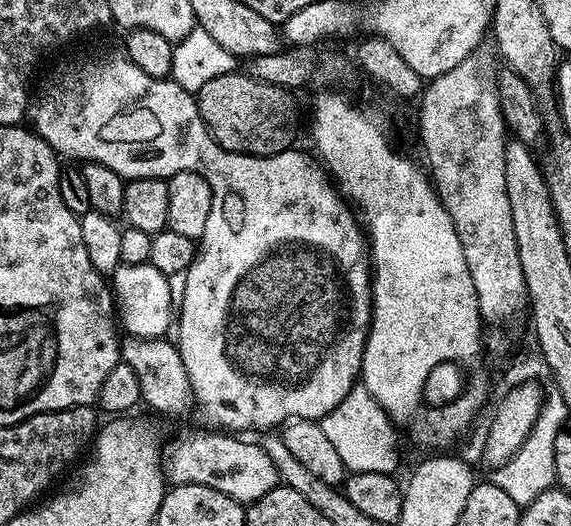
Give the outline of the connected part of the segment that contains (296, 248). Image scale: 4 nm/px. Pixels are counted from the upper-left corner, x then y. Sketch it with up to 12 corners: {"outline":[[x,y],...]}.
{"outline":[[105,57],[36,94],[53,152],[195,171],[175,344],[225,431],[358,384],[367,237],[297,147],[227,151]]}

